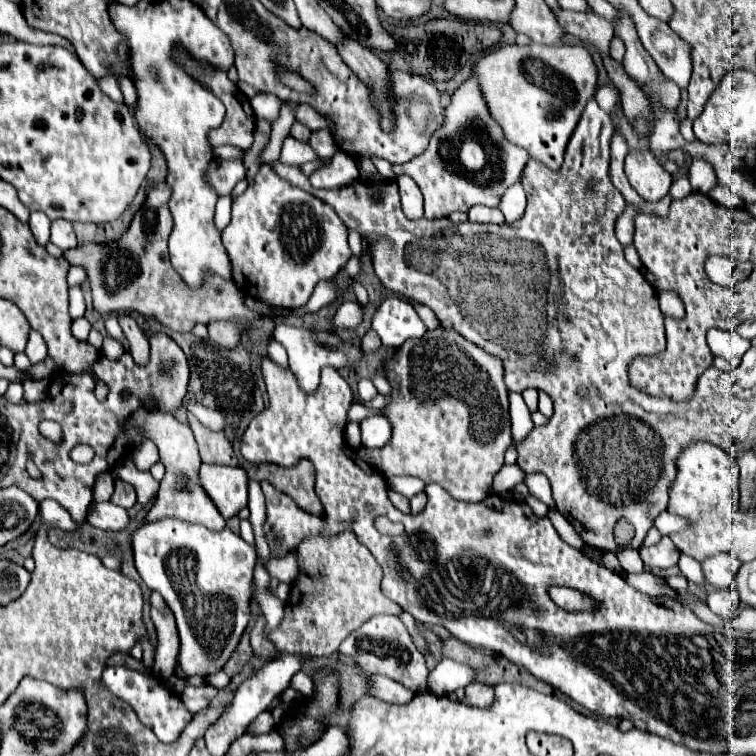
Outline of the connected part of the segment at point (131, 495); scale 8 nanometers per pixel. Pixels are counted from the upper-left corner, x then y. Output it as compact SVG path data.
M115 480L115 492L111 496L111 502L121 506L121 508L131 508L135 504L135 490L133 486L125 484L123 480Z

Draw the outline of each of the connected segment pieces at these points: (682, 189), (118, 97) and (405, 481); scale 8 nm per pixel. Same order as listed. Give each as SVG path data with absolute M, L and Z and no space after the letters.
M675 180L669 194L673 200L681 200L692 193L692 188L689 186L689 180Z
M103 78L103 80L99 80L99 84L101 84L101 90L111 98L111 100L115 100L115 102L123 102L123 92L121 92L121 88L119 88L119 82L117 82L117 78Z
M406 476L388 478L387 482L391 490L399 492L408 498L424 491L426 486L421 479Z

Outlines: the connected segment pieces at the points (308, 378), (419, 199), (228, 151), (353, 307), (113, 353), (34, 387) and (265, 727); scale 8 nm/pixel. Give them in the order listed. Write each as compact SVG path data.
M279 324L273 332L275 340L283 344L287 354L289 354L289 368L293 372L293 376L297 378L297 384L301 386L301 390L305 392L313 392L319 386L319 378L321 378L321 368L331 366L331 368L343 368L349 366L353 362L357 362L361 358L361 348L351 344L351 342L343 342L337 334L333 332L309 332L303 328L295 328L295 326L287 326L287 324Z
M401 174L401 176L397 178L397 184L399 184L399 196L401 196L403 214L405 214L409 220L419 220L419 218L423 218L423 196L421 196L419 186L413 182L413 178Z
M217 146L213 148L213 158L223 158L223 160L233 160L237 156L243 156L243 150L235 146Z
M343 302L337 308L333 326L335 326L335 330L339 330L339 328L355 328L355 326L361 324L361 320L363 320L363 308L357 302Z
M105 338L105 340L103 340L103 346L101 346L99 352L105 354L105 358L119 358L119 356L123 354L123 348L121 348L121 344L119 344L117 340L113 340L113 338Z
M27 380L23 384L24 399L27 402L39 402L41 398L47 396L47 382L45 380Z
M263 712L263 714L261 714L261 716L251 724L251 728L253 728L255 734L265 734L265 732L269 732L269 730L273 728L271 714L269 714L269 712Z

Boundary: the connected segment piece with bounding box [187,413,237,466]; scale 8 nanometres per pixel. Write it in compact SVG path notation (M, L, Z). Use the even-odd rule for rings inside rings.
M187 414L189 426L195 434L195 440L199 444L199 454L205 464L221 464L221 466L235 466L237 456L231 448L231 442L223 432L213 432L205 428L193 414Z

